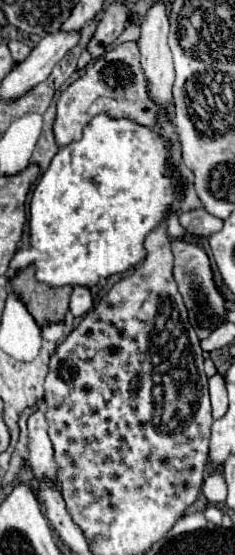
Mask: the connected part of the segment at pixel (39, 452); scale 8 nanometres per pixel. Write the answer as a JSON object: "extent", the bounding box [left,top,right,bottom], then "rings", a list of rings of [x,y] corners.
{"extent":[27,409,57,477],"rings":[[[35,409],[27,421],[29,425],[29,465],[33,469],[33,475],[39,477],[55,477],[57,465],[53,461],[53,447],[47,435],[47,423],[45,423],[45,415],[43,411]]]}

